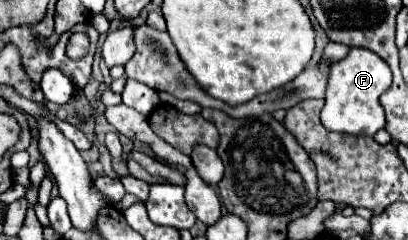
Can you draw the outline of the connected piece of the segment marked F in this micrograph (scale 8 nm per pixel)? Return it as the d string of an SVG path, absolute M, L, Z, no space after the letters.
M351 47L347 57L331 63L325 105L321 111L321 123L329 131L349 133L349 135L375 135L385 127L385 113L379 97L391 85L389 65L373 51L363 47Z

